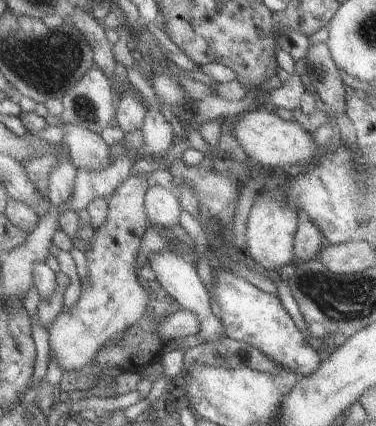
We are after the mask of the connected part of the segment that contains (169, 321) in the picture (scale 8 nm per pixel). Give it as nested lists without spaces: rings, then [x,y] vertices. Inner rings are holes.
[[[179,309],[166,316],[155,329],[157,338],[162,343],[170,340],[196,335],[199,330],[197,317],[191,312]]]

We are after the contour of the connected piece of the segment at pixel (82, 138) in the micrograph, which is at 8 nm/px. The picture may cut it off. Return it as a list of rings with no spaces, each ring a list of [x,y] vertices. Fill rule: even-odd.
[[[62,121],[64,139],[71,164],[78,169],[99,170],[109,166],[109,146],[103,134],[94,133],[79,125]]]

